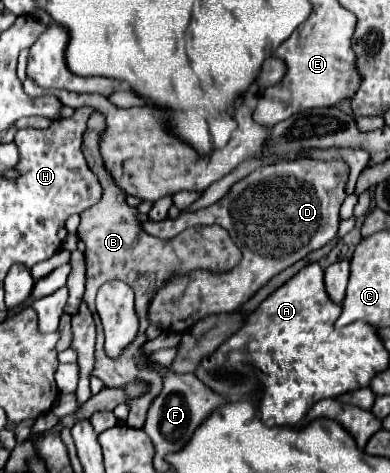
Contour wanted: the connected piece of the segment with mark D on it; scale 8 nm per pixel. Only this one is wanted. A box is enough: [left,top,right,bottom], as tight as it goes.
[140,158,350,332]

